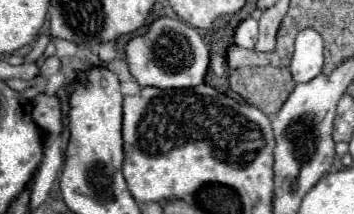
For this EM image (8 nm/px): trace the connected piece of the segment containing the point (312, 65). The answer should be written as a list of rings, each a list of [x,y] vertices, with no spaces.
[[[303,29],[295,39],[291,75],[295,83],[311,81],[323,67],[323,39],[315,29]]]

